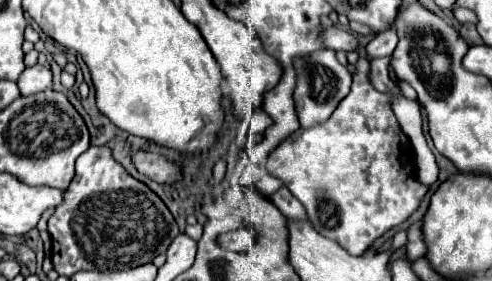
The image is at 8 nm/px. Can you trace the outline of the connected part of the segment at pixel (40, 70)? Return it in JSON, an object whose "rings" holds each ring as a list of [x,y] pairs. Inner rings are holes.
{"rings":[[[33,65],[33,67],[27,67],[19,81],[19,91],[21,95],[35,95],[35,93],[41,93],[45,89],[51,87],[51,71],[47,65]]]}

